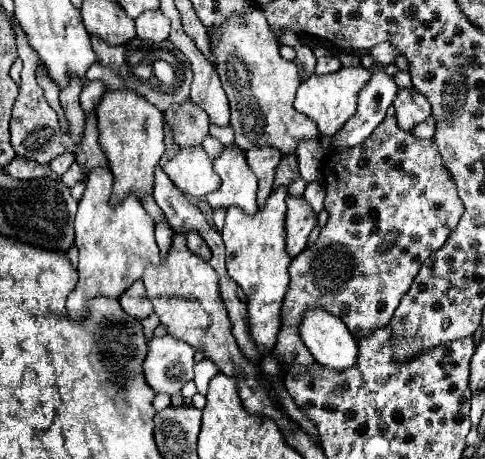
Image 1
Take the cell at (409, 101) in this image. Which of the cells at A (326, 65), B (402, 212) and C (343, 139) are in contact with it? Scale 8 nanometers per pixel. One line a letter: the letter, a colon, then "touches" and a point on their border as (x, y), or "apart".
A: apart
B: touches (400, 127)
C: touches (395, 98)

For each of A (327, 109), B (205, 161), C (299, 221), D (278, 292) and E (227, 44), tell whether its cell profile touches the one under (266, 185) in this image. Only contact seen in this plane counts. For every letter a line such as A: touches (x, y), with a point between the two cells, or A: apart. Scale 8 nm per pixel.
A: apart
B: apart
C: apart
D: touches (267, 198)
E: touches (265, 145)

